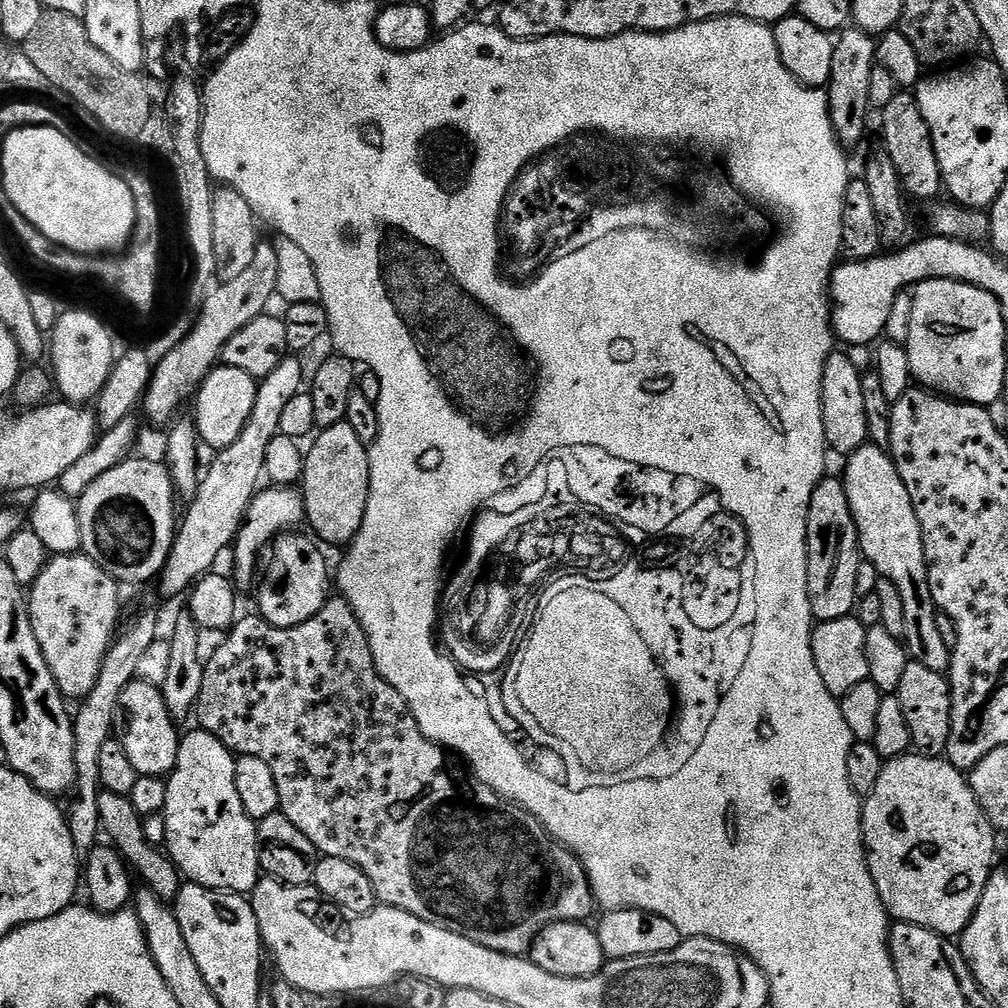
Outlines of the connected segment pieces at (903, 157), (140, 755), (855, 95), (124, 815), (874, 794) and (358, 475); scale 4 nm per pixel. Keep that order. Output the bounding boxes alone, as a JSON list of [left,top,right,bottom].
[[880,94,942,200],[118,678,181,778],[826,26,877,150],[98,791,182,902],[862,754,997,938],[302,422,370,546]]

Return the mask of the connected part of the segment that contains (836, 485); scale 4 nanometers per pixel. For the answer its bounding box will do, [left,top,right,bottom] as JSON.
[808,478,861,621]

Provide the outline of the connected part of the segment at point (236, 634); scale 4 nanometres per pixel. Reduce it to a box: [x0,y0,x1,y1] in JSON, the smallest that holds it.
[194,598,598,956]

